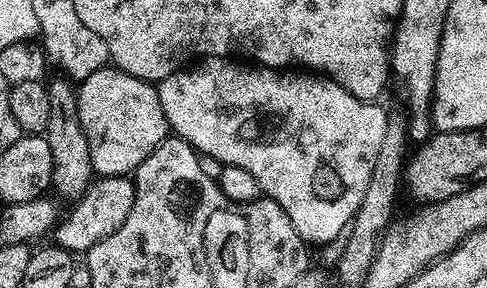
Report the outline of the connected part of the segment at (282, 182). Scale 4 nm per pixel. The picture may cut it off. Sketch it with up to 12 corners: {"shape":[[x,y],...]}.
{"shape":[[206,57],[169,130],[248,169],[307,244],[364,201],[387,112],[318,73]]}

